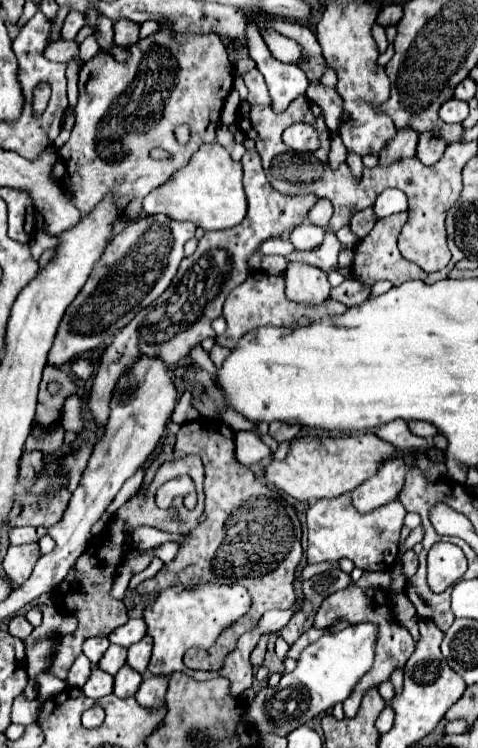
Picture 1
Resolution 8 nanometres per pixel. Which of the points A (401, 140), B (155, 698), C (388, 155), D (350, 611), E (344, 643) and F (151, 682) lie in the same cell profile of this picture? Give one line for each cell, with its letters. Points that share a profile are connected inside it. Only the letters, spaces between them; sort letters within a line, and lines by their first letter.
A C
B F
D
E

